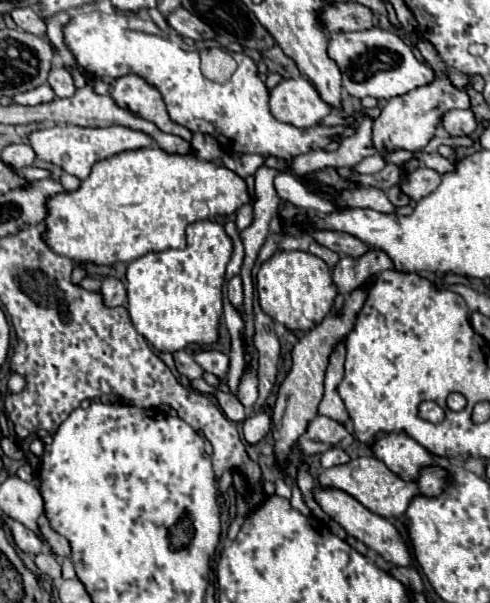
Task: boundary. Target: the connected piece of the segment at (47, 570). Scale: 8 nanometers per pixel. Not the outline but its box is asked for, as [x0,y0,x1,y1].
[36,552,62,580]

